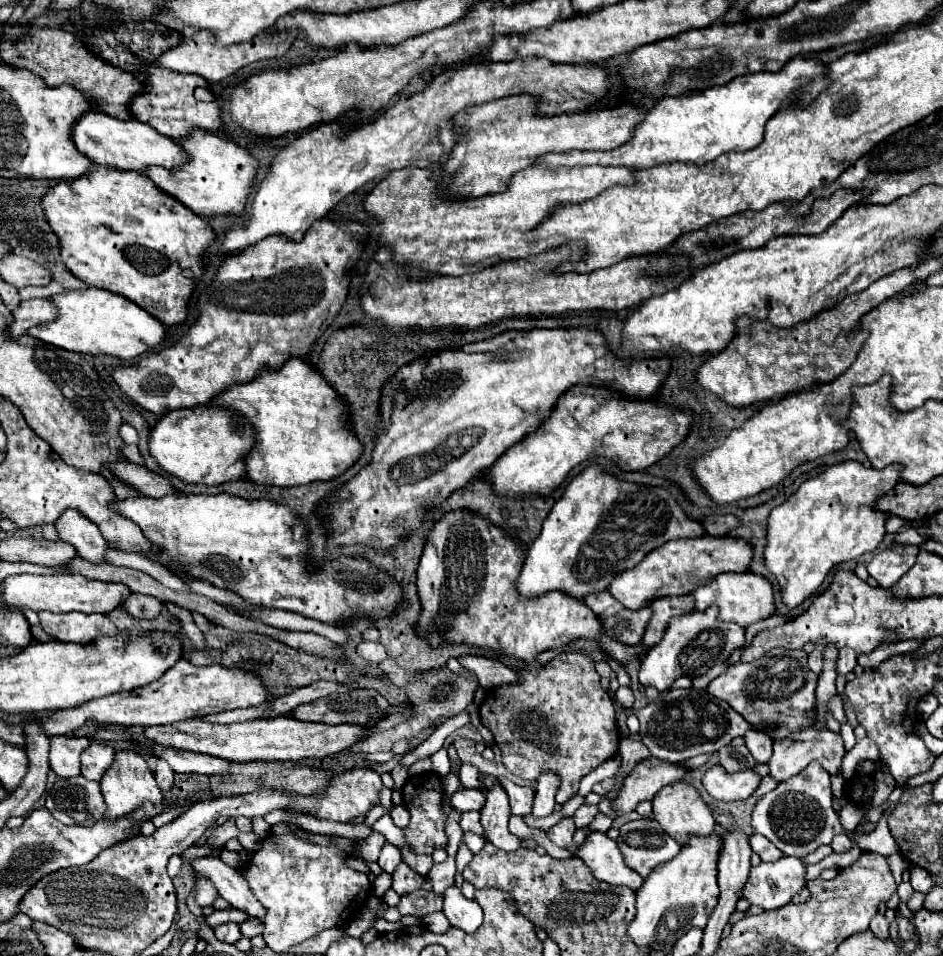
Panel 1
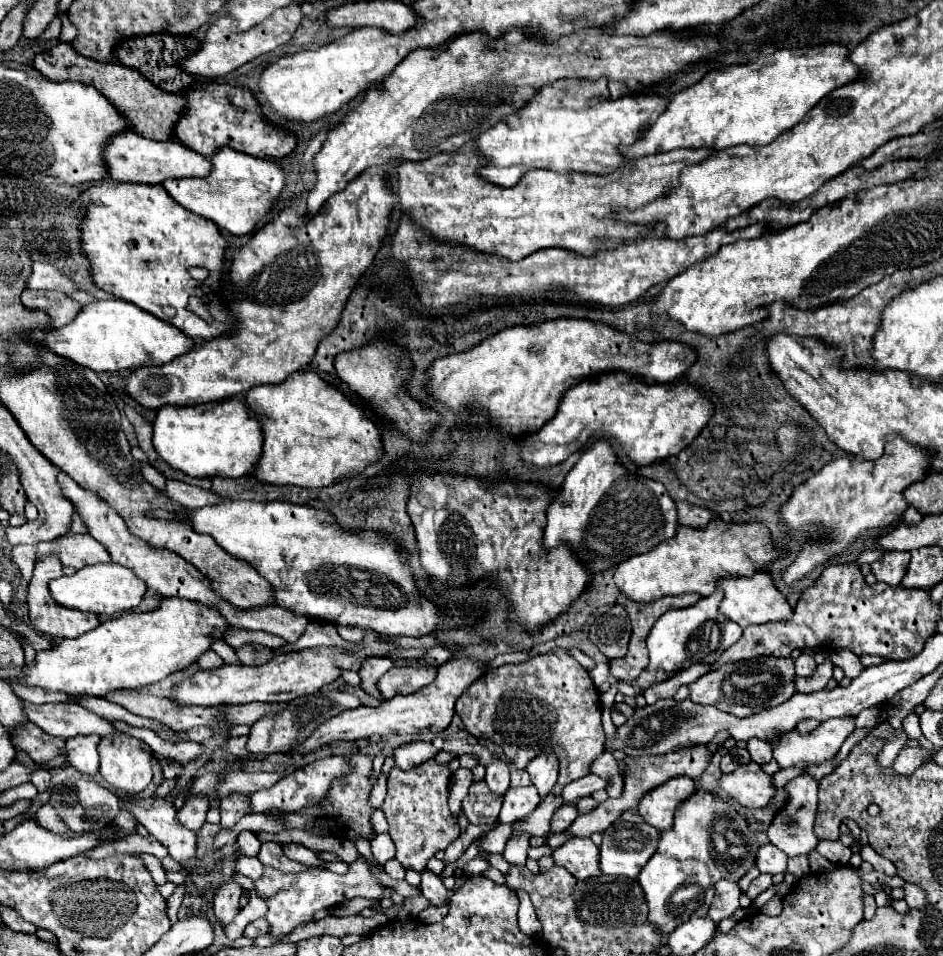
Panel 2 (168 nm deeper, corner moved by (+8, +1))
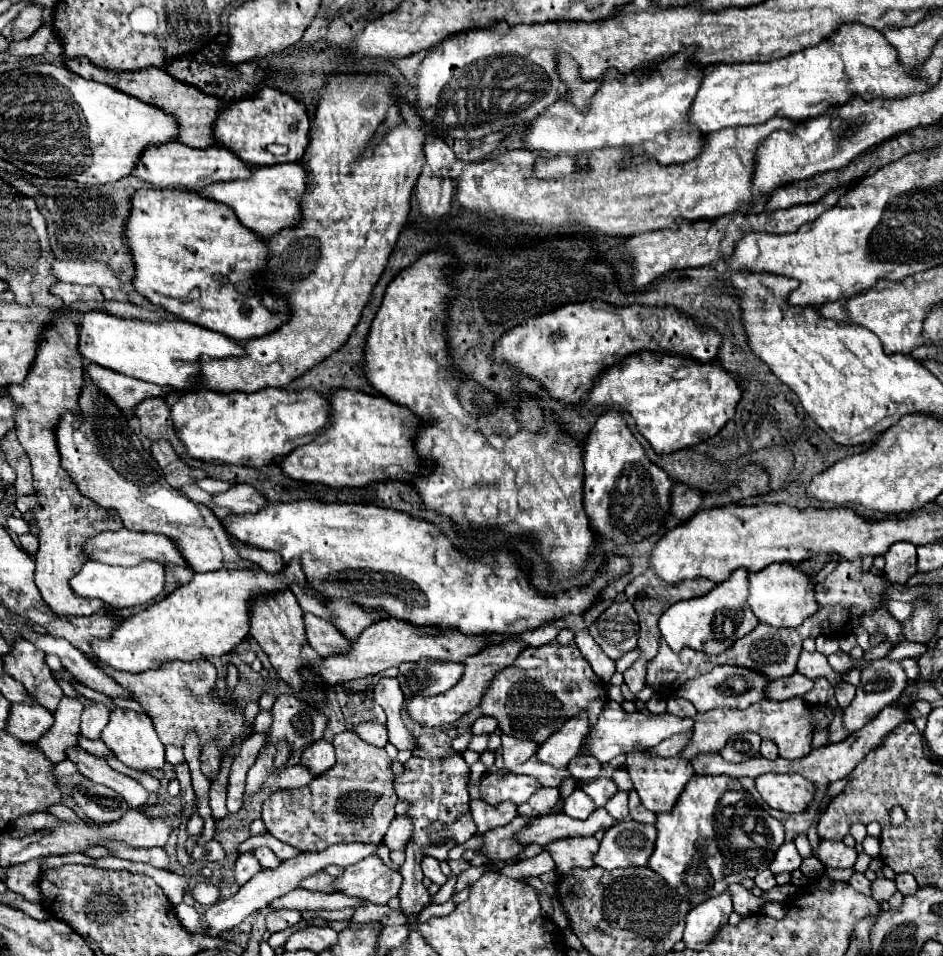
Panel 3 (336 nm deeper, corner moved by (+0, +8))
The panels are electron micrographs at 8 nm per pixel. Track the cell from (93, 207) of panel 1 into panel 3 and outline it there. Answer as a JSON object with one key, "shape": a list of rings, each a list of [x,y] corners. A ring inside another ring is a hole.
{"shape":[[[137,190],[131,198],[133,210],[125,228],[125,242],[129,244],[135,260],[135,288],[141,292],[151,304],[161,306],[181,320],[193,322],[197,326],[209,328],[213,332],[221,332],[237,342],[245,342],[251,338],[259,338],[275,332],[291,318],[291,310],[287,304],[271,306],[277,314],[271,314],[269,306],[259,298],[253,274],[267,264],[269,250],[267,242],[257,236],[253,230],[245,228],[233,210],[227,204],[219,204],[211,198],[203,198],[197,192],[185,190]],[[193,288],[201,290],[199,300],[189,300],[189,292]]]}

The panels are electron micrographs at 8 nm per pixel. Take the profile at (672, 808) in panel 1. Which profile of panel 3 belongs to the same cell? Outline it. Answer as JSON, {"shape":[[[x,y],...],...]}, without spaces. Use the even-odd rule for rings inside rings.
{"shape":[[[635,750],[635,752],[627,754],[625,766],[627,766],[627,772],[633,780],[633,788],[637,790],[643,806],[655,814],[669,812],[675,806],[677,796],[683,792],[685,784],[695,776],[689,760],[685,760],[681,756],[673,756],[673,758],[661,758],[661,756],[657,758],[655,756],[653,758],[651,754],[645,754],[645,750]]]}

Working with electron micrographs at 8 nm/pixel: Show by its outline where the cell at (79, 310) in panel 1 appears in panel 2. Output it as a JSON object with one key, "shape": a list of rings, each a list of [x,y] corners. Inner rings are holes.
{"shape":[[[101,299],[83,305],[73,323],[59,329],[49,329],[41,343],[49,351],[69,357],[71,361],[77,361],[79,365],[85,365],[97,373],[143,365],[163,365],[171,361],[171,357],[187,353],[193,347],[193,341],[177,327],[119,299]]]}

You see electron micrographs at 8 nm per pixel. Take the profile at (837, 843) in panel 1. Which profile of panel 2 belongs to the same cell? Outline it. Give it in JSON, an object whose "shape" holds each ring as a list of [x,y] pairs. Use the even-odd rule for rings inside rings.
{"shape":[[[829,839],[819,841],[817,851],[819,851],[819,855],[823,855],[825,859],[829,859],[831,863],[839,863],[839,865],[847,865],[847,863],[849,863],[849,857],[851,857],[851,853],[853,853],[851,847],[845,847],[839,839],[835,839],[835,841],[829,841]]]}

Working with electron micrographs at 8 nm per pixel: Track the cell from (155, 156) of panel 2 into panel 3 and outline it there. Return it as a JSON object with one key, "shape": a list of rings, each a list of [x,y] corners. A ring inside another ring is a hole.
{"shape":[[[167,142],[165,146],[153,146],[145,150],[133,174],[137,178],[151,182],[155,188],[181,188],[181,190],[195,192],[215,182],[247,180],[251,176],[251,166],[243,162],[237,154],[233,154],[229,148],[223,148],[223,146],[199,150],[199,148],[189,148],[181,142]]]}

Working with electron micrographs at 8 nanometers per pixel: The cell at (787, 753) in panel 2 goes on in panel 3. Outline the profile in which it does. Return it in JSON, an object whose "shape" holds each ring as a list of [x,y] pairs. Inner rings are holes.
{"shape":[[[881,658],[881,660],[875,660],[871,664],[867,664],[865,668],[861,668],[861,682],[857,686],[857,696],[843,710],[843,722],[845,722],[847,730],[855,732],[861,726],[865,726],[867,722],[871,722],[873,714],[877,716],[887,704],[895,702],[905,692],[905,684],[909,684],[909,678],[907,678],[905,670],[901,668],[901,664],[897,660]]]}

